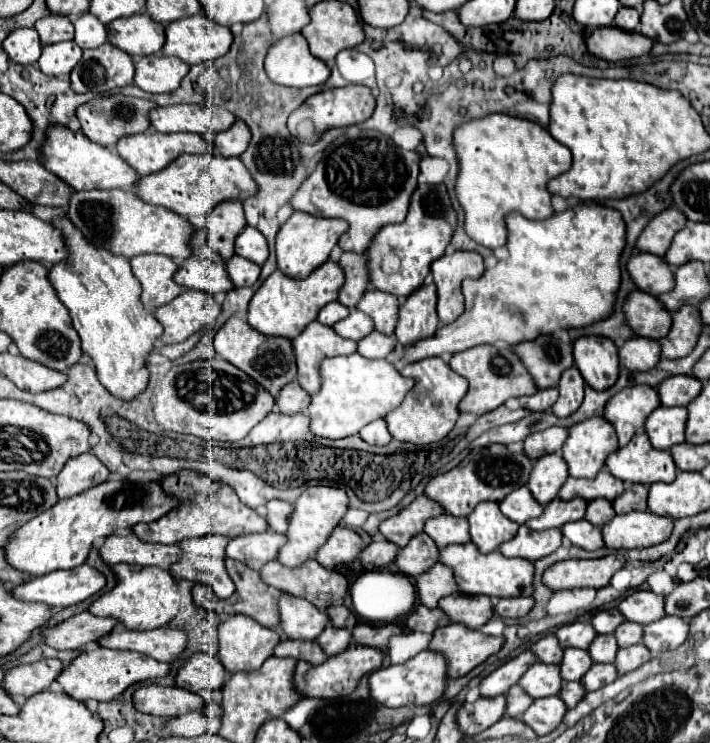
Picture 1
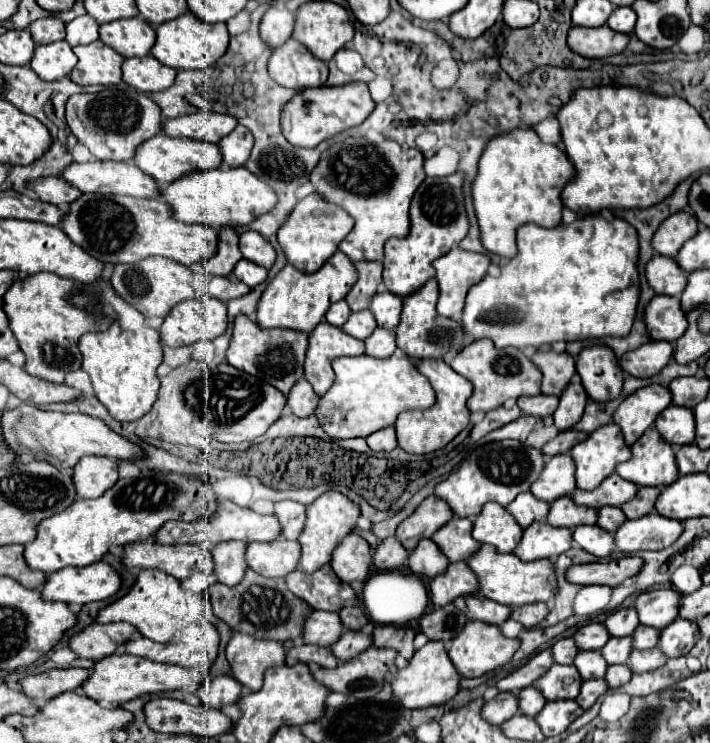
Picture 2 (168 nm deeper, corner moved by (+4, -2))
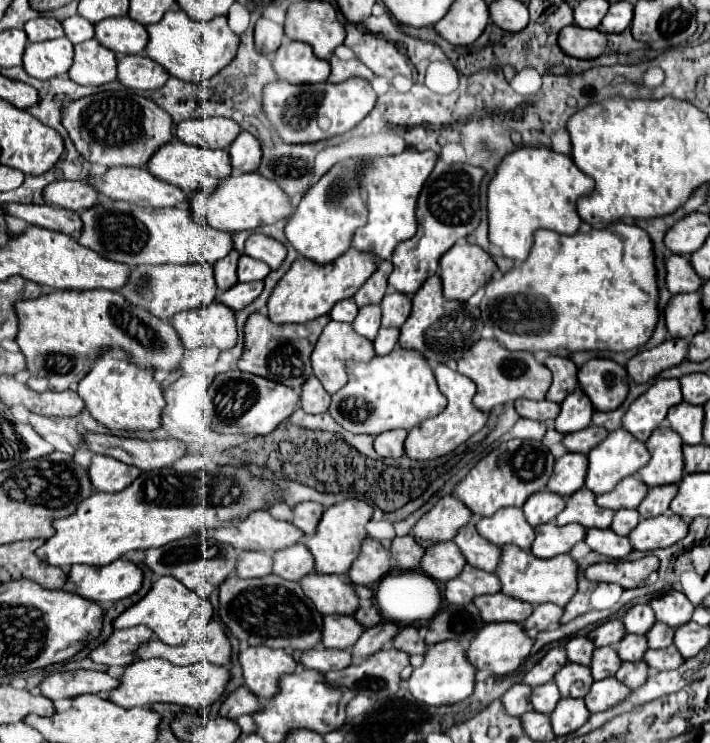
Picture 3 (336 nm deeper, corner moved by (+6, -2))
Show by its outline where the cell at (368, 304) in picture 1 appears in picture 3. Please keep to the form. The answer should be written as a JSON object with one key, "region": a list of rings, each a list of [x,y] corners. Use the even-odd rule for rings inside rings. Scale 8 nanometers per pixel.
{"region":[[[389,291],[383,301],[383,327],[401,327],[411,313],[411,299],[399,291]]]}

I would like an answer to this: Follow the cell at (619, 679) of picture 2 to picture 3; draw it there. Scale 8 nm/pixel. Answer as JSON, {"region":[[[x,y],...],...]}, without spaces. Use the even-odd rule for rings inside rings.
{"region":[[[637,661],[637,663],[623,663],[615,677],[619,681],[627,683],[631,689],[637,689],[637,687],[645,685],[647,675],[649,675],[649,665],[645,661]]]}

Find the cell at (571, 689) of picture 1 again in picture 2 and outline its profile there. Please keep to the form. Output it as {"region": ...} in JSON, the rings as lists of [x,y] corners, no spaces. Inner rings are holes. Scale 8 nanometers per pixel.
{"region":[[[589,679],[589,681],[581,683],[581,691],[579,691],[579,695],[577,695],[575,701],[581,703],[583,709],[589,709],[597,701],[597,697],[601,693],[605,693],[605,691],[607,691],[607,687],[605,687],[603,679]]]}

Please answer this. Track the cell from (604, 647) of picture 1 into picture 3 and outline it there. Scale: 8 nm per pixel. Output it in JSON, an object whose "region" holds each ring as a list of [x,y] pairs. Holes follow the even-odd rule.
{"region":[[[625,635],[623,641],[617,645],[619,657],[623,661],[641,661],[645,651],[649,649],[647,645],[647,637],[645,635]]]}

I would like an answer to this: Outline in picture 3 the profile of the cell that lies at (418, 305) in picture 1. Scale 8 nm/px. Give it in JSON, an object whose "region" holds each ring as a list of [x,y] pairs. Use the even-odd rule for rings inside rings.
{"region":[[[433,275],[423,283],[423,287],[413,295],[413,311],[405,325],[401,327],[399,345],[405,349],[415,349],[423,353],[429,361],[435,363],[447,363],[451,359],[461,359],[463,353],[481,339],[481,313],[479,307],[473,307],[469,303],[461,301],[449,301],[443,297],[441,289],[441,277]]]}

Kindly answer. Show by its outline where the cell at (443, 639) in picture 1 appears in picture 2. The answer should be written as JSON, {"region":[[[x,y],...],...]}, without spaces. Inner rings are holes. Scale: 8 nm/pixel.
{"region":[[[469,621],[451,641],[449,641],[449,659],[453,661],[457,673],[461,677],[479,677],[487,671],[493,671],[495,667],[505,665],[513,653],[519,649],[519,639],[507,639],[501,635],[497,627],[489,627],[485,623]]]}

